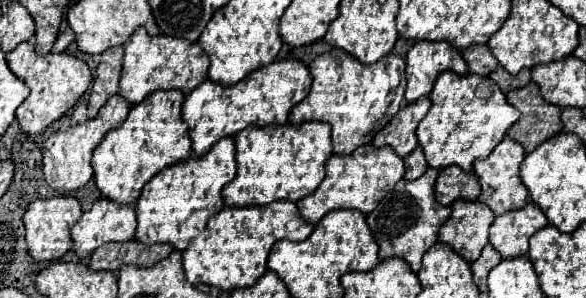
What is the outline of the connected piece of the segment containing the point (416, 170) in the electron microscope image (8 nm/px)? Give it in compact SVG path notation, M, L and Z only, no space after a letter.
M420 145L410 155L404 157L404 165L406 165L404 179L418 179L428 169L428 163L424 159L424 151Z

